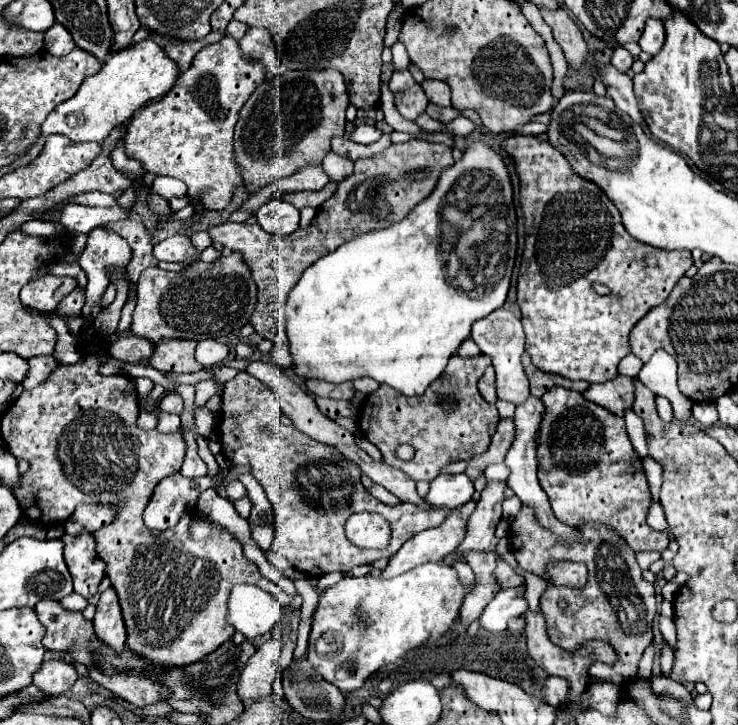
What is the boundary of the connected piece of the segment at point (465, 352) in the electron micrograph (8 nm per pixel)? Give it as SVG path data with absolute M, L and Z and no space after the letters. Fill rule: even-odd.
M463 340L461 342L461 346L459 346L459 350L457 350L457 356L479 356L481 354L481 350L479 350L479 346L477 344L473 344L473 340Z

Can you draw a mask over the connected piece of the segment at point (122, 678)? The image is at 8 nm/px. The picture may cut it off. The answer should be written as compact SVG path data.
M89 668L89 678L139 708L151 706L151 704L157 704L157 702L163 702L169 698L167 688L161 688L159 684L155 684L151 680L137 678L135 674L123 674L123 672L101 674L101 670Z

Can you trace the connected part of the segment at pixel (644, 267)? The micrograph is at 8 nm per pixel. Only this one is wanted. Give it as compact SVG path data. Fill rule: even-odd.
M513 134L507 140L501 142L501 148L513 158L515 168L517 168L517 176L519 176L519 204L523 210L523 220L525 220L525 250L521 256L521 268L519 268L519 278L517 278L517 296L519 296L519 308L523 312L523 328L525 328L525 336L527 336L527 352L533 360L533 364L549 374L559 374L563 378L569 380L587 380L587 382L607 382L613 380L617 376L617 366L619 360L623 356L629 354L629 332L631 328L649 312L653 310L653 306L659 306L667 300L667 296L671 294L673 286L679 282L679 278L693 266L693 258L689 250L661 250L661 248L653 248L649 244L643 244L639 240L635 240L633 236L629 236L629 232L625 230L623 222L621 222L621 214L619 210L609 202L609 198L603 196L601 190L597 190L597 186L593 186L587 180L581 180L579 176L575 176L571 172L571 166L567 162L567 158L555 150L549 142L541 142L535 136L523 136L523 134ZM593 282L601 282L605 284L611 292L607 296L599 296L595 294L595 290L591 288Z

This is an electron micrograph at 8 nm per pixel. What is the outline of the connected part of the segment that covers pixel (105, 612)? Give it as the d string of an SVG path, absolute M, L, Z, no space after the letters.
M107 588L97 604L97 612L93 618L93 628L101 642L109 644L115 654L121 654L125 648L125 624L121 616L121 608L117 602L117 594L113 588Z

